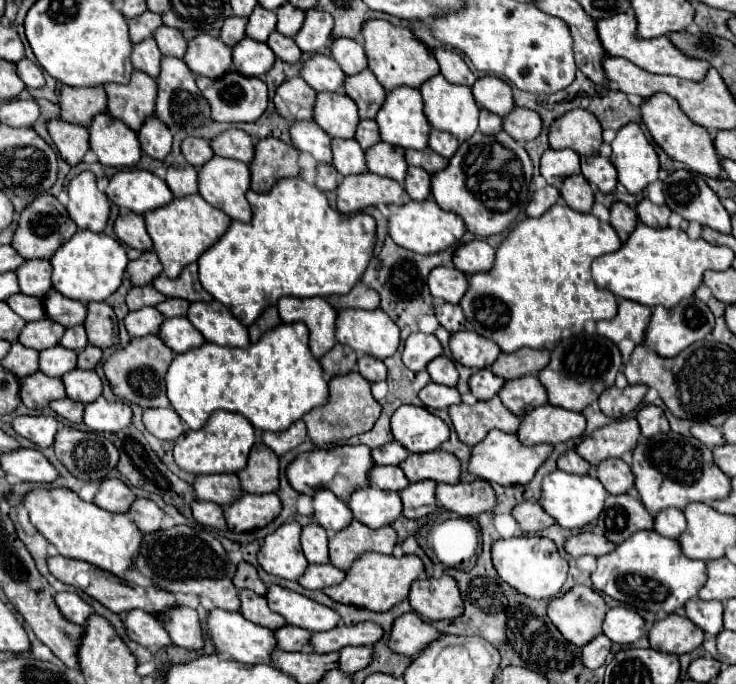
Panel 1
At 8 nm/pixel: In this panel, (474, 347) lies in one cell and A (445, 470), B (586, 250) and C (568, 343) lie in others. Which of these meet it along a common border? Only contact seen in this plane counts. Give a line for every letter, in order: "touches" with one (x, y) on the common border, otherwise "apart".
A: apart
B: touches (486, 338)
C: apart

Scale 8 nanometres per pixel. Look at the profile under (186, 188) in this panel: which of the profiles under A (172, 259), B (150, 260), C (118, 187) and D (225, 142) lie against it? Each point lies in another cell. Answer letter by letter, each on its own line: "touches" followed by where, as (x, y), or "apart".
A: touches (187, 195)
B: apart
C: touches (169, 188)
D: apart

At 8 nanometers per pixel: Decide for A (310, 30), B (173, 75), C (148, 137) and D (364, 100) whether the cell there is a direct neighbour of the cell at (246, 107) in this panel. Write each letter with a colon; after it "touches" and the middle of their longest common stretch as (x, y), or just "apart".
A: apart
B: touches (203, 96)
C: apart
D: apart

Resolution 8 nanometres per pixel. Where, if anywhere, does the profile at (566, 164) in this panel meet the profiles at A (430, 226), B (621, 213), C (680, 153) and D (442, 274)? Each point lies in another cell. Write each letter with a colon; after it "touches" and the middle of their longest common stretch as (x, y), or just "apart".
A: apart
B: apart
C: apart
D: apart

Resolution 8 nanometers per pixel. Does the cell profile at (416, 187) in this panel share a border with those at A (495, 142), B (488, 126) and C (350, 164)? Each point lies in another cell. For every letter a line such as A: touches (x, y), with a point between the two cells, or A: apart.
A: touches (431, 186)
B: apart
C: apart

